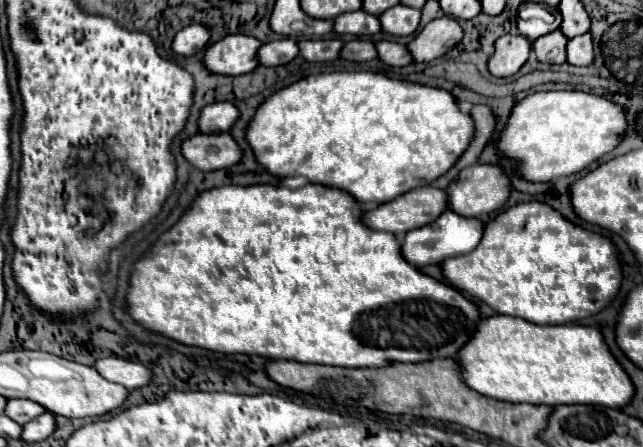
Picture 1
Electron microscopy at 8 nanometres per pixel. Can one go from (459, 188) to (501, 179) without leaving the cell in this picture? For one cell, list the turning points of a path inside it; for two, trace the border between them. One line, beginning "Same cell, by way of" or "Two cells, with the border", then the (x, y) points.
Same cell, by way of (480, 186)

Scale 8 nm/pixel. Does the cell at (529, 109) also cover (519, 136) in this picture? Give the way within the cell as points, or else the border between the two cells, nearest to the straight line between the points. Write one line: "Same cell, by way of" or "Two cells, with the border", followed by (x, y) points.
Same cell, by way of (519, 121)

